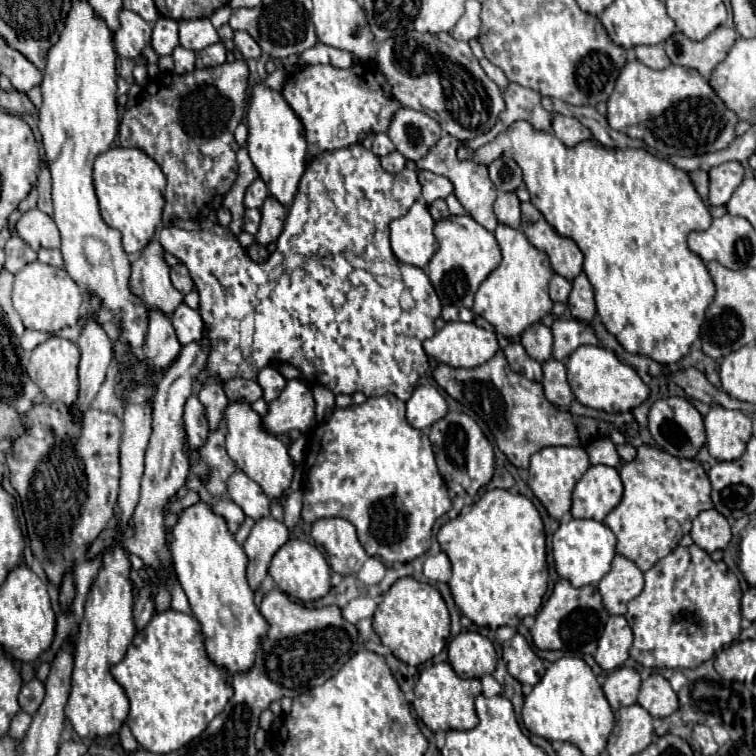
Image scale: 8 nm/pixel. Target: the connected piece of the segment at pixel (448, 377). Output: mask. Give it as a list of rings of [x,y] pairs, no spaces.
[[[497,351],[487,363],[473,369],[455,369],[439,363],[433,371],[433,379],[443,387],[453,399],[473,411],[489,425],[497,447],[507,455],[507,459],[519,467],[527,469],[529,459],[543,447],[549,445],[575,445],[585,447],[591,439],[607,435],[609,423],[597,423],[591,417],[577,417],[569,411],[555,409],[543,395],[543,387],[537,381],[529,381],[519,373],[511,371],[503,351]]]

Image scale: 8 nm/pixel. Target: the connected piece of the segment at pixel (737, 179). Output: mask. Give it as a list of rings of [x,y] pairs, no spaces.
[[[729,161],[723,165],[717,165],[709,171],[711,187],[709,187],[709,205],[725,205],[733,191],[743,181],[743,167],[739,161]]]

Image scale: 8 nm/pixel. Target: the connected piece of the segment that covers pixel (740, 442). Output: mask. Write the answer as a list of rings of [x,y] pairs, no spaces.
[[[711,405],[703,417],[707,431],[707,449],[719,461],[735,461],[743,455],[751,437],[751,417],[743,411]]]

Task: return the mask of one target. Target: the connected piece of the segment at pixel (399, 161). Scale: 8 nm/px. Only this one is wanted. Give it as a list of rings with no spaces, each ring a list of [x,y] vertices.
[[[393,151],[381,159],[381,167],[387,173],[399,173],[401,169],[405,169],[405,165],[407,165],[407,159],[401,157],[401,153],[397,153],[397,151]]]

